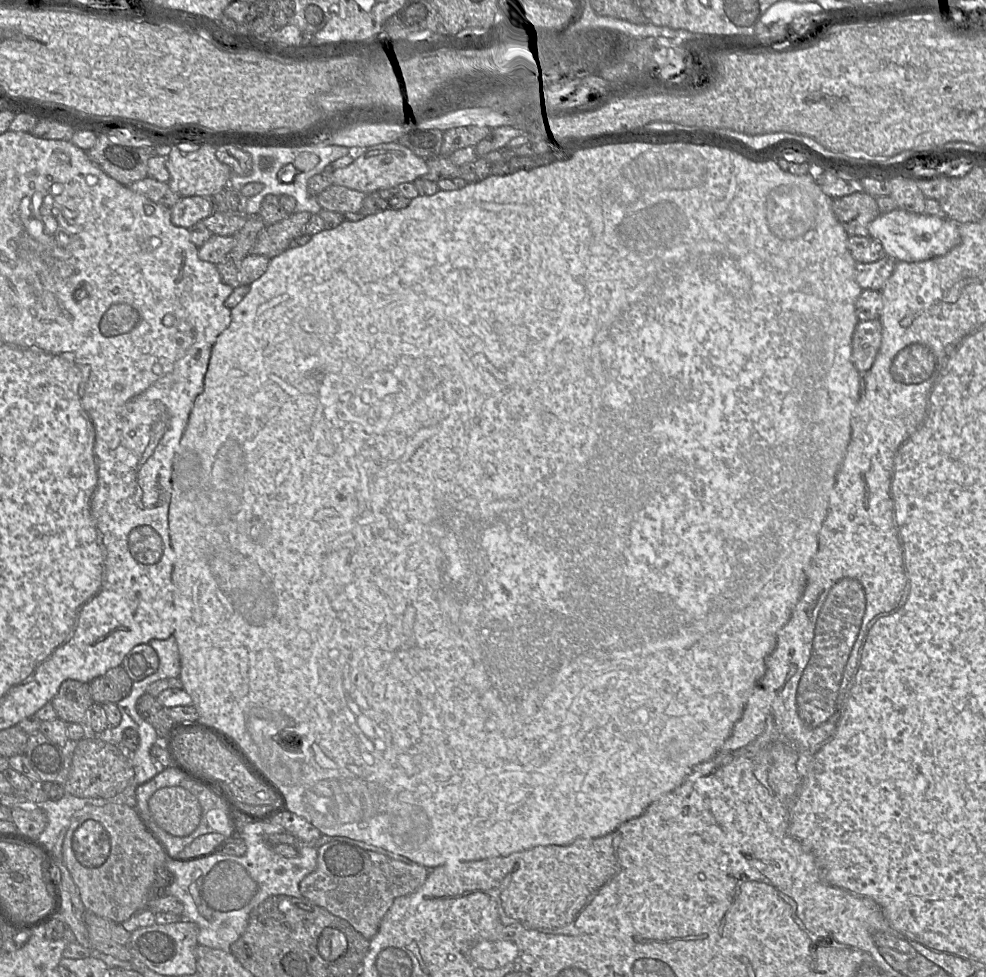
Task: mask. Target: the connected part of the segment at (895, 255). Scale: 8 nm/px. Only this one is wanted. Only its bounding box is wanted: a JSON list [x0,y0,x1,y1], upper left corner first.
[868,208,960,262]

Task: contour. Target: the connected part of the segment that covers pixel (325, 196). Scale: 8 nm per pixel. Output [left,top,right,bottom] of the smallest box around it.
[317,184,365,214]

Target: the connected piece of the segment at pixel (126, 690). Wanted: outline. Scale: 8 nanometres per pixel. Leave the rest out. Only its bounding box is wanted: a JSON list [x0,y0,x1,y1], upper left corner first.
[89,665,133,703]

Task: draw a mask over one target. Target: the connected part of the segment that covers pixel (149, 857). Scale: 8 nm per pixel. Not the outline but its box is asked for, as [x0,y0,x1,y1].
[63,803,166,923]

